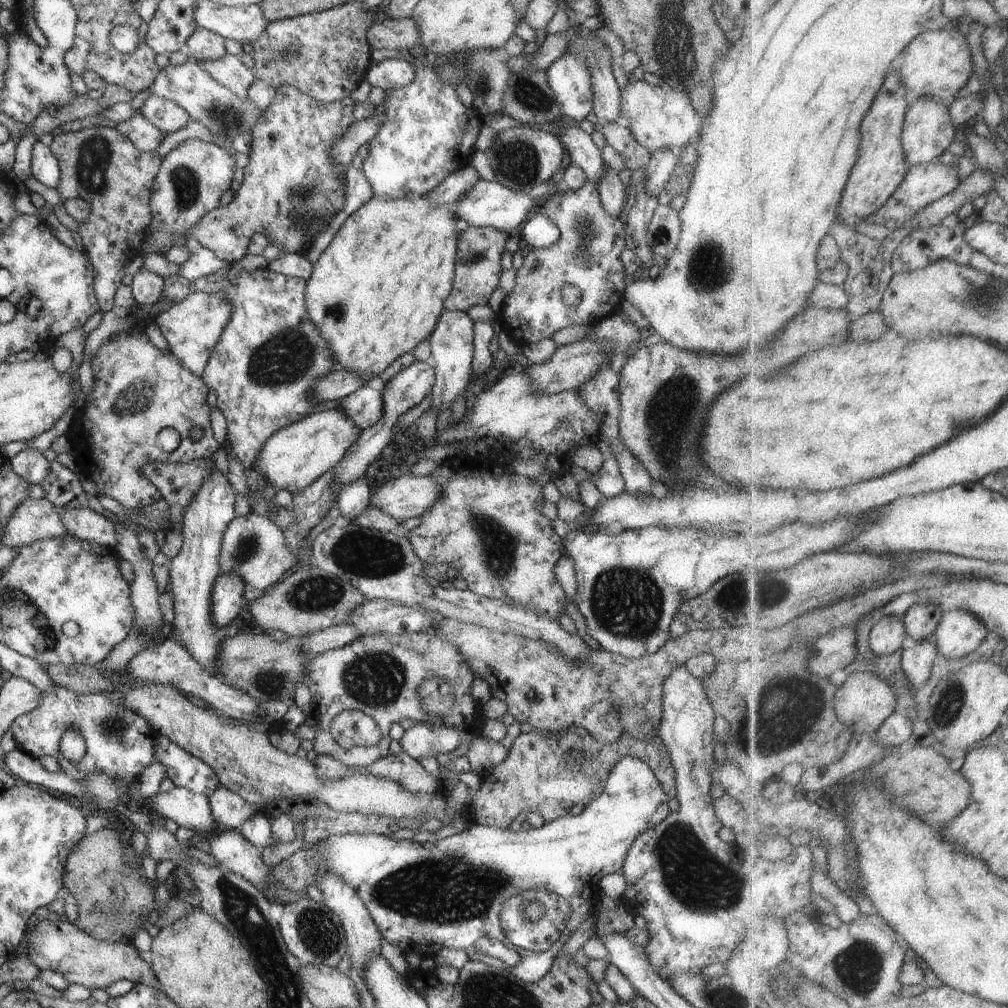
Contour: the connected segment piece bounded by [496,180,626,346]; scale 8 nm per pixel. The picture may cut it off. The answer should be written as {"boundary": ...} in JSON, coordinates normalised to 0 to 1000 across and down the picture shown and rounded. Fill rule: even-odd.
{"boundary":[[[581,179],[579,184],[572,188],[565,188],[563,190],[550,188],[543,199],[532,205],[530,212],[540,213],[549,218],[556,228],[556,236],[543,244],[521,245],[520,259],[513,268],[512,282],[508,290],[501,294],[498,305],[492,308],[492,317],[498,321],[506,337],[515,343],[534,339],[547,333],[559,325],[567,322],[585,322],[596,318],[599,314],[607,313],[615,310],[619,299],[619,264],[615,252],[620,248],[619,224],[616,216],[607,214],[596,201],[594,188],[591,183]],[[560,281],[569,281],[576,290],[576,299],[573,304],[562,304],[556,296],[556,288]]]}

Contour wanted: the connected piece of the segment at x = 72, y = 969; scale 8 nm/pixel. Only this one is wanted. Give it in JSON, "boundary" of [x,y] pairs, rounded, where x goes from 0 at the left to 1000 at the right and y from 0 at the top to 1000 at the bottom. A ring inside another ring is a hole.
{"boundary":[[[61,912],[33,914],[25,931],[17,938],[15,948],[26,948],[40,962],[54,962],[67,972],[68,976],[81,976],[87,981],[104,981],[113,974],[127,971],[132,976],[157,980],[157,971],[151,962],[147,948],[142,947],[129,935],[109,935],[94,932],[77,922],[74,917]]]}

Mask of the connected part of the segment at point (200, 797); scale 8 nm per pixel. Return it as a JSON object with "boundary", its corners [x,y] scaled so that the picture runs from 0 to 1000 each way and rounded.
{"boundary":[[[174,781],[164,787],[157,785],[141,798],[143,805],[151,806],[162,814],[171,813],[177,819],[192,822],[205,829],[216,823],[217,817],[210,810],[208,795],[204,789]]]}

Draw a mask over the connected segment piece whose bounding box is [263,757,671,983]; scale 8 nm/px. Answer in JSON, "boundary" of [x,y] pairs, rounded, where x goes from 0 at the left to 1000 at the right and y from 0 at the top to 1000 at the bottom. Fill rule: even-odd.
{"boundary":[[[619,751],[607,761],[595,790],[582,798],[572,810],[563,807],[562,810],[542,815],[537,820],[517,824],[468,817],[463,823],[439,832],[432,831],[428,836],[416,836],[409,832],[392,833],[387,829],[371,826],[327,828],[318,836],[307,842],[300,840],[287,851],[270,858],[267,862],[274,878],[268,878],[261,886],[269,896],[282,899],[294,890],[303,888],[306,879],[313,879],[314,866],[327,865],[340,871],[352,883],[353,889],[359,892],[381,933],[397,938],[402,948],[413,943],[419,949],[431,950],[438,939],[458,941],[465,946],[468,953],[476,953],[496,962],[502,961],[516,972],[529,975],[544,966],[555,941],[573,921],[581,918],[580,913],[588,904],[594,905],[597,885],[593,874],[599,868],[616,865],[622,843],[627,836],[639,824],[663,810],[666,805],[664,793],[651,769],[638,754]],[[537,881],[559,889],[568,903],[563,922],[558,925],[552,938],[538,944],[512,940],[517,951],[510,958],[472,942],[473,933],[478,930],[486,930],[506,938],[495,912],[498,896],[514,884]]]}

